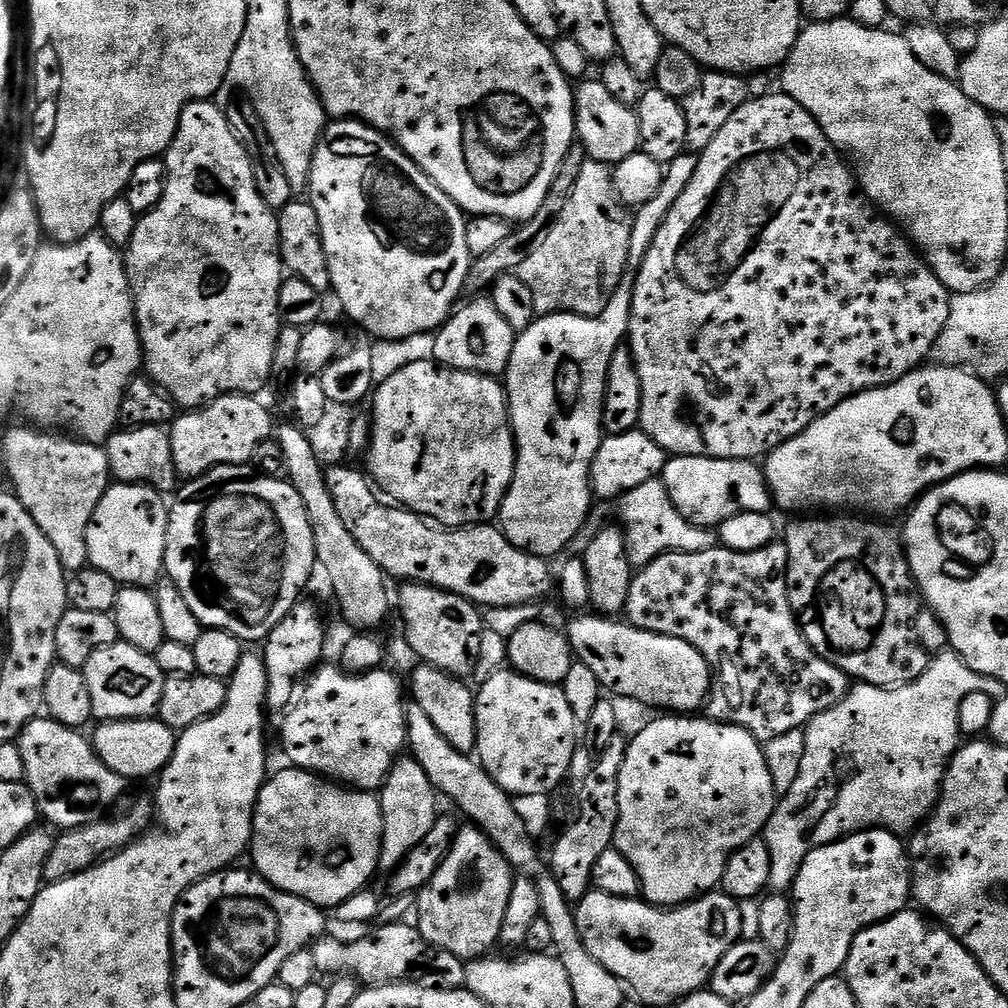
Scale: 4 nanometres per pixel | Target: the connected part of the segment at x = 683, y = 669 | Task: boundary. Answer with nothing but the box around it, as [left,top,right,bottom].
[566,614,714,714]

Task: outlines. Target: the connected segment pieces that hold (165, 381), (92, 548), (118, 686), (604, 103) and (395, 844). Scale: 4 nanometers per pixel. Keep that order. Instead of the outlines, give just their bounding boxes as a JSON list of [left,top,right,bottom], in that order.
[[123,100,286,410],[86,483,169,589],[82,642,166,721],[574,78,640,166],[378,759,438,869]]

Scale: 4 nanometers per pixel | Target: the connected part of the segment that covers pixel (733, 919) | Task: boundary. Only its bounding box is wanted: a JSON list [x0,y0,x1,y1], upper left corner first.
[574,890,741,1005]

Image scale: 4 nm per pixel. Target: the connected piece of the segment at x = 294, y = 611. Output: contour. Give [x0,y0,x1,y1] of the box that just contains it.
[262,602,324,713]

